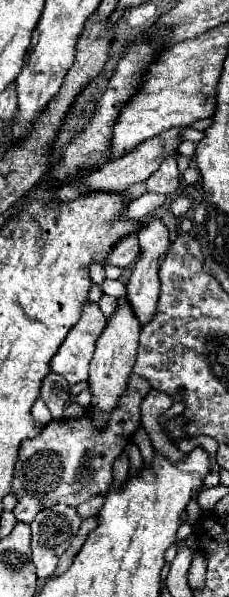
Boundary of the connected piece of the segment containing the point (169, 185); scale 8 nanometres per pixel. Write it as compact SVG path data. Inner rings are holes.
M169 155L161 167L145 181L147 191L151 193L173 193L179 187L179 169L177 169L177 155Z

